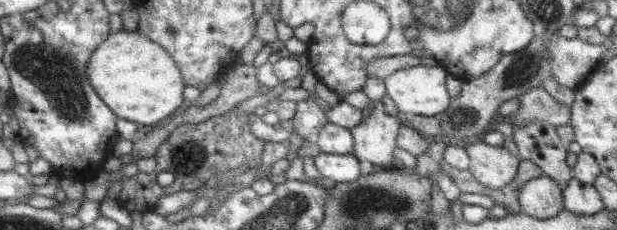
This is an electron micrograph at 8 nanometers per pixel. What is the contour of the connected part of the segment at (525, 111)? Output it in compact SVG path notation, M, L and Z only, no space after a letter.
M542 86L530 88L517 98L520 105L511 116L511 123L523 126L531 121L541 121L555 127L570 121L570 109L557 103Z

